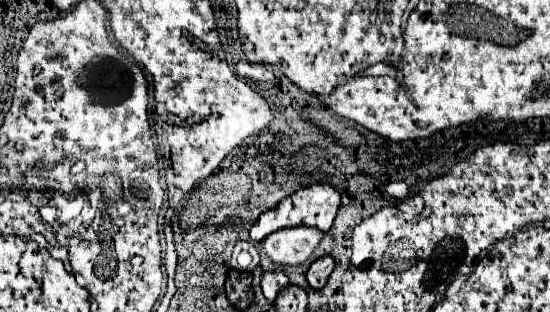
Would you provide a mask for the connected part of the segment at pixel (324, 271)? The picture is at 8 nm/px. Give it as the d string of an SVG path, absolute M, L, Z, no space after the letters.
M325 255L325 257L317 259L317 261L313 261L313 265L311 265L309 271L307 271L307 281L309 281L309 285L311 285L313 289L323 289L325 283L329 281L329 275L331 275L333 267L335 267L335 261L333 261L331 255Z

